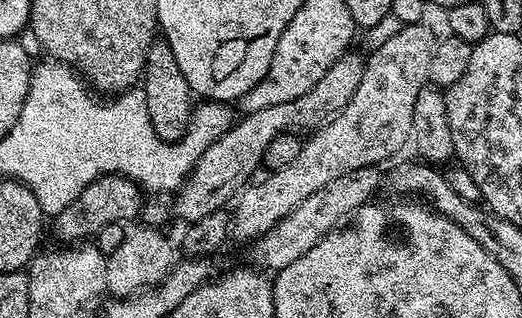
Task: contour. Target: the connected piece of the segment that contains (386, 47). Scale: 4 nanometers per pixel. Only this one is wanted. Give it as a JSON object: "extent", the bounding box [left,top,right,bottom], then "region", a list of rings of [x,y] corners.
{"extent":[232,23,436,239],"region":[[[419,23],[402,26],[402,29],[396,32],[396,35],[392,35],[388,42],[371,52],[366,57],[364,79],[360,79],[360,87],[356,87],[356,95],[352,95],[352,99],[342,108],[342,112],[336,114],[321,129],[313,130],[309,134],[310,141],[308,137],[302,146],[300,156],[292,163],[288,163],[288,167],[267,172],[265,174],[267,177],[263,181],[255,180],[241,190],[232,209],[233,236],[250,237],[249,239],[263,237],[277,221],[287,217],[301,201],[308,199],[308,195],[316,195],[316,191],[320,191],[320,187],[324,187],[332,179],[340,179],[340,175],[348,175],[360,167],[382,163],[378,161],[388,160],[393,153],[400,152],[405,145],[407,148],[411,140],[412,107],[416,107],[416,95],[420,95],[420,91],[427,88],[430,80],[428,67],[432,63],[435,44],[436,37],[430,34],[426,23]]]}

